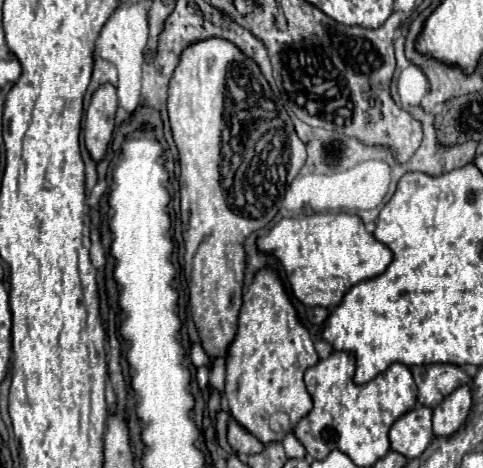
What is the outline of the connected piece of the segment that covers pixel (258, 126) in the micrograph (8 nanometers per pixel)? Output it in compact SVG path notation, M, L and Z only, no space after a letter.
M224 38L198 40L196 44L188 44L188 48L184 48L184 52L180 54L180 62L170 78L166 108L168 108L172 136L174 136L178 154L180 154L180 198L182 198L180 212L182 212L182 236L184 236L184 276L186 276L186 282L190 288L190 310L192 310L192 318L200 332L200 342L202 342L204 350L208 352L208 356L212 356L212 358L226 356L226 350L236 334L238 310L242 306L242 292L244 292L244 288L242 288L244 286L244 248L242 248L242 244L244 244L244 238L248 234L252 234L254 230L264 228L278 214L290 182L296 178L296 174L304 166L306 146L296 136L296 130L294 130L294 124L292 124L288 112L282 108L282 104L274 96L270 84L264 80L260 66L252 58L244 56L244 52L240 52L240 48L236 48L236 44L232 44L230 40L224 40Z

